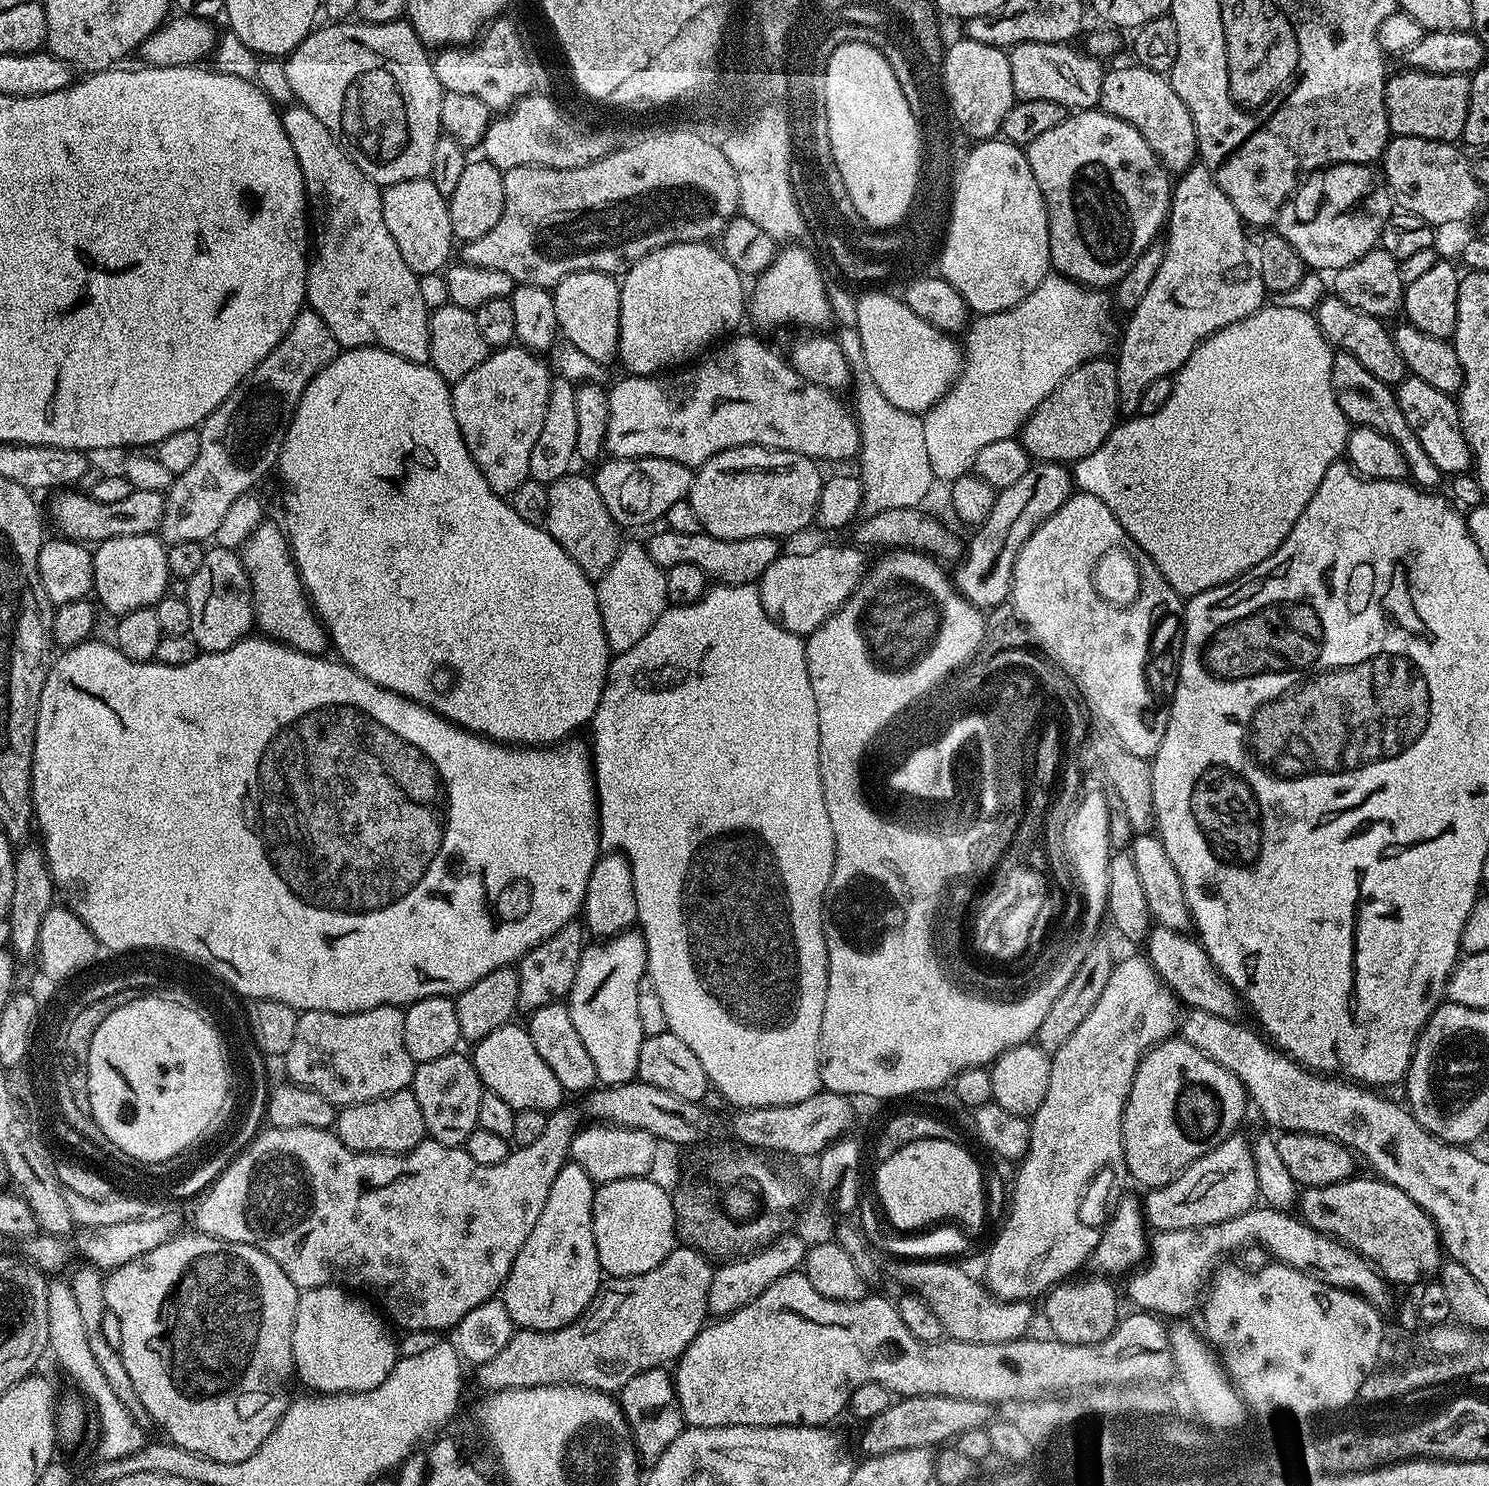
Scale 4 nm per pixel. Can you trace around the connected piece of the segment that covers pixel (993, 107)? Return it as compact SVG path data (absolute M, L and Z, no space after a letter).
M960 38L960 41L952 49L949 47L945 51L944 64L948 67L950 106L956 107L958 122L964 123L966 130L971 130L971 132L990 132L995 137L1000 132L1000 127L1006 118L1006 114L1010 114L1012 105L1017 101L1014 94L1014 82L1010 78L1008 52L1003 48L986 46L982 42Z

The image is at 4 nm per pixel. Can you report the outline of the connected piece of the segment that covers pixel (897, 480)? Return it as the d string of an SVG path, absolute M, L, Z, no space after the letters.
M848 324L836 333L839 348L846 357L847 365L850 366L852 383L851 389L856 389L856 404L854 403L854 415L860 430L860 450L858 453L858 465L861 472L860 481L863 486L863 496L860 499L859 517L873 517L882 510L898 508L919 507L929 489L934 474L927 457L926 441L923 435L923 417L919 413L902 410L894 406L892 402L879 389L877 382L871 377L870 368L866 363L865 350L862 347L861 333Z

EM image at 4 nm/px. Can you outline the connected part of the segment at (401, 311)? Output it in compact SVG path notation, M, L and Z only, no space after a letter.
M299 106L283 109L282 119L286 138L294 146L298 166L302 166L304 192L308 196L307 211L310 213L310 244L314 249L308 265L306 278L307 307L311 308L326 322L330 334L334 334L341 349L381 348L398 354L415 364L428 364L430 361L430 310L422 302L418 291L420 277L402 262L398 242L390 238L386 230L386 218L382 218L382 188L362 170L344 152L342 145L310 114L310 110Z

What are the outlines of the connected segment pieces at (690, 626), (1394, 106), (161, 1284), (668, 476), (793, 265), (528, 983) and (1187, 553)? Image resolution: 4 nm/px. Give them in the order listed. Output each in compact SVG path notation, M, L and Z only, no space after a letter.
M716 584L705 592L704 599L693 604L678 604L665 608L663 616L658 618L654 626L630 650L617 655L608 666L608 682L600 699L600 710L594 714L590 725L590 755L592 770L596 777L596 803L598 805L598 823L600 825L600 843L605 849L619 850L630 862L634 878L634 898L636 899L636 918L639 931L646 942L648 951L648 971L646 975L654 982L654 990L658 990L658 1002L662 1006L662 1014L666 1014L668 1031L673 1032L690 1050L694 1050L698 1062L702 1062L702 1070L706 1070L709 1085L716 1088L736 1108L769 1108L782 1104L797 1104L814 1093L821 1091L820 1086L820 1031L822 1030L822 1010L826 1010L826 994L828 993L828 955L826 954L826 938L824 937L824 901L828 895L828 883L832 880L832 867L836 857L834 834L830 830L830 818L825 816L826 802L822 794L822 778L818 775L818 757L816 754L816 703L814 690L808 688L808 671L806 670L806 654L801 641L792 633L784 631L782 626L769 621L766 610L762 606L760 589L756 584Z
M1403 70L1389 75L1384 85L1388 130L1392 136L1417 136L1431 140L1456 142L1463 137L1468 113L1467 75L1430 74L1419 70Z
M177 1234L162 1246L126 1262L121 1268L113 1268L104 1276L104 1306L107 1311L118 1318L120 1327L119 1354L122 1365L126 1368L138 1399L141 1400L149 1417L157 1420L164 1427L164 1432L169 1441L184 1448L187 1452L197 1452L208 1460L218 1462L230 1462L240 1464L254 1450L266 1442L266 1438L274 1430L274 1426L282 1418L282 1414L288 1409L290 1395L288 1396L288 1383L294 1380L294 1365L292 1362L292 1327L294 1326L294 1314L296 1304L300 1301L300 1292L296 1284L286 1278L282 1266L274 1262L262 1250L258 1250L249 1244L238 1242L226 1242L213 1236L203 1234L191 1234L184 1236Z
M639 456L636 460L608 458L600 466L601 468L594 473L596 489L598 494L602 494L602 502L606 502L606 510L610 510L617 525L623 526L625 529L627 529L626 527L636 528L639 524L648 524L651 520L659 521L666 514L666 510L670 510L670 506L674 506L674 502L687 497L694 475L693 469L687 468L684 464L653 456Z
M784 246L777 251L772 265L755 277L756 289L750 292L750 320L756 324L809 324L809 329L820 330L832 316L828 292L820 277L820 268L804 248Z
M573 922L562 926L550 938L546 938L538 946L534 946L515 965L518 978L517 1005L525 1008L525 1013L531 1014L547 1004L563 1001L574 982L574 974L578 970L580 955L586 947L586 932L579 923Z
M1271 304L1220 329L1214 335L1207 336L1171 377L1172 388L1166 402L1157 412L1149 416L1136 414L1117 423L1106 442L1102 442L1102 446L1098 446L1094 454L1086 454L1086 458L1075 461L1070 468L1073 485L1079 491L1094 494L1094 498L1102 498L1102 502L1110 506L1122 530L1126 530L1126 534L1130 534L1130 538L1138 542L1138 546L1154 562L1164 581L1181 594L1205 592L1214 586L1237 580L1242 570L1253 568L1258 560L1270 558L1274 550L1278 550L1286 534L1290 534L1294 522L1298 522L1298 518L1304 513L1305 506L1310 502L1314 490L1318 490L1318 482L1322 482L1326 470L1330 470L1330 466L1345 455L1348 447L1350 422L1344 417L1334 398L1330 378L1334 355L1332 345L1324 339L1311 311L1303 312L1300 308L1283 308L1280 304Z

